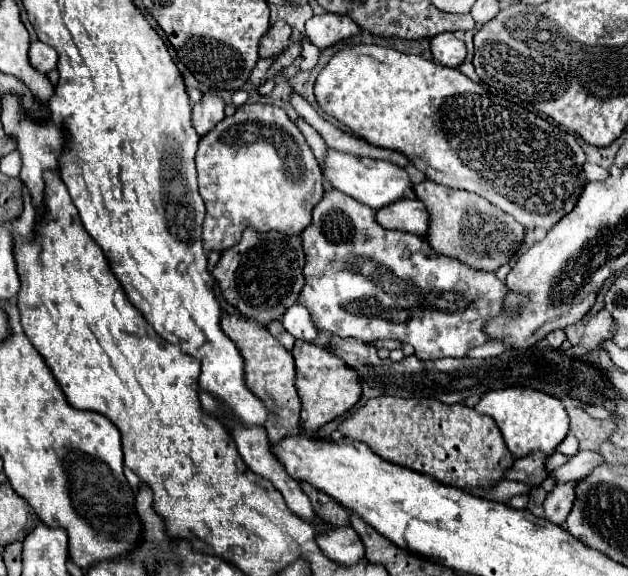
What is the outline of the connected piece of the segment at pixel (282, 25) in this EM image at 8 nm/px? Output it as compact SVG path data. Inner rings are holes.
M287 21L273 23L267 31L267 35L261 37L259 57L261 59L277 57L279 53L283 53L289 47L289 39L291 39L291 27L287 25Z

